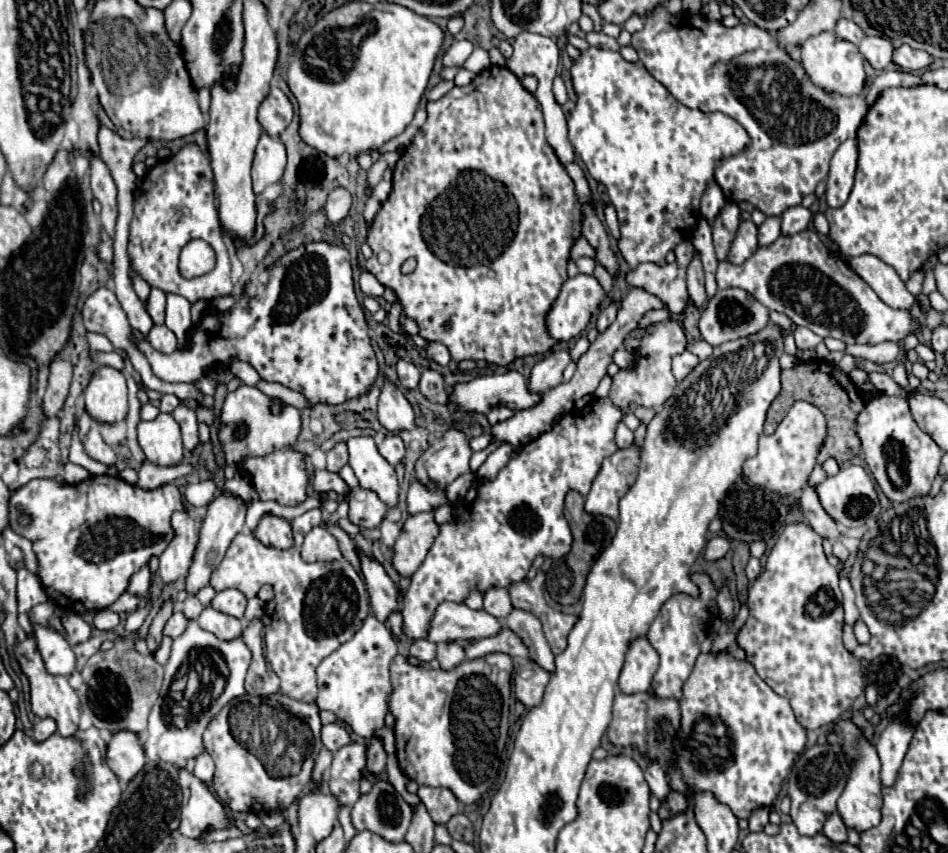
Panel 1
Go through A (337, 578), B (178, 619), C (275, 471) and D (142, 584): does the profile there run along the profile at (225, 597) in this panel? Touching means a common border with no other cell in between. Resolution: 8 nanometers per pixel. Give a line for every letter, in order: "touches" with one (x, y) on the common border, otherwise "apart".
A: touches (235, 589)
B: apart
C: apart
D: apart

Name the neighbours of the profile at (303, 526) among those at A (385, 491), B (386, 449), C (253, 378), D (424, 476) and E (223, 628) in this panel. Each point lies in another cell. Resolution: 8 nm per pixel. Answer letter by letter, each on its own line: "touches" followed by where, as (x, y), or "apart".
A: apart
B: apart
C: apart
D: apart
E: apart

